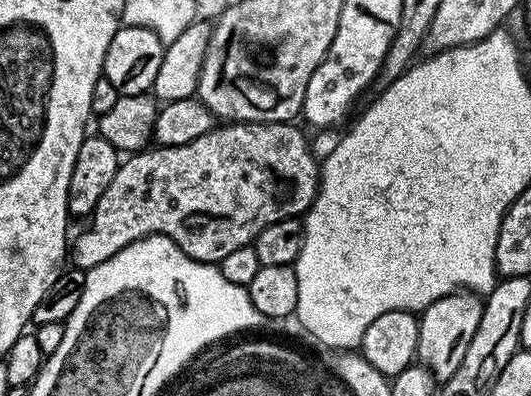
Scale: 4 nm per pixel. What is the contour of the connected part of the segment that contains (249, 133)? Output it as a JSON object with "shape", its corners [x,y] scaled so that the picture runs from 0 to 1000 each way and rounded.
{"shape":[[[537,306],[507,308],[503,313],[420,311],[394,328],[390,338],[379,341],[377,348],[348,361],[347,369],[299,366],[298,371],[279,371],[260,386],[245,389],[226,414],[220,442],[213,442],[213,462],[205,462],[205,472],[198,472],[198,492],[190,492],[190,503],[183,503],[179,535],[168,551],[171,571],[143,609],[139,601],[137,626],[130,639],[132,667],[139,677],[162,684],[198,664],[198,654],[220,644],[220,634],[228,634],[243,614],[262,609],[269,598],[296,596],[326,604],[326,614],[333,614],[341,624],[341,634],[354,639],[365,659],[412,664],[435,634],[473,619],[480,596],[499,573],[507,573],[507,563],[522,563],[529,553],[544,553],[546,548],[569,551],[589,513],[589,503],[601,480],[601,429],[605,417],[597,396],[593,407],[591,391],[586,389],[586,366],[578,359],[576,341],[561,326],[559,316]]]}

